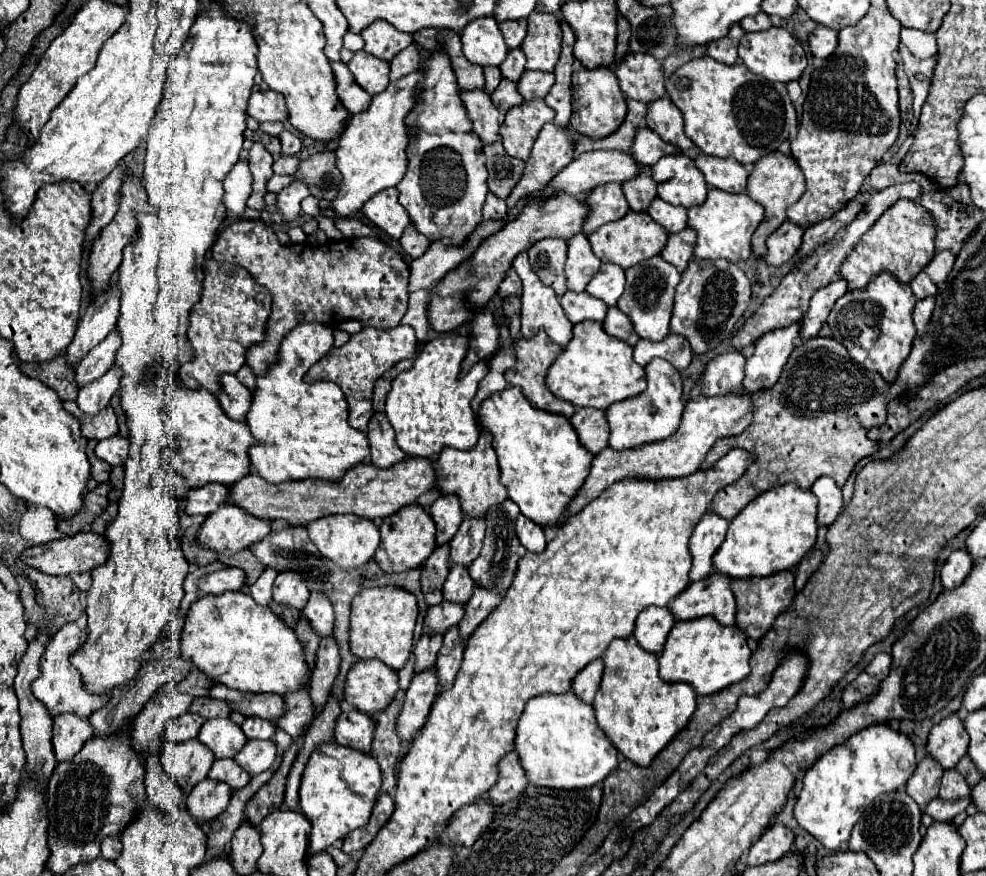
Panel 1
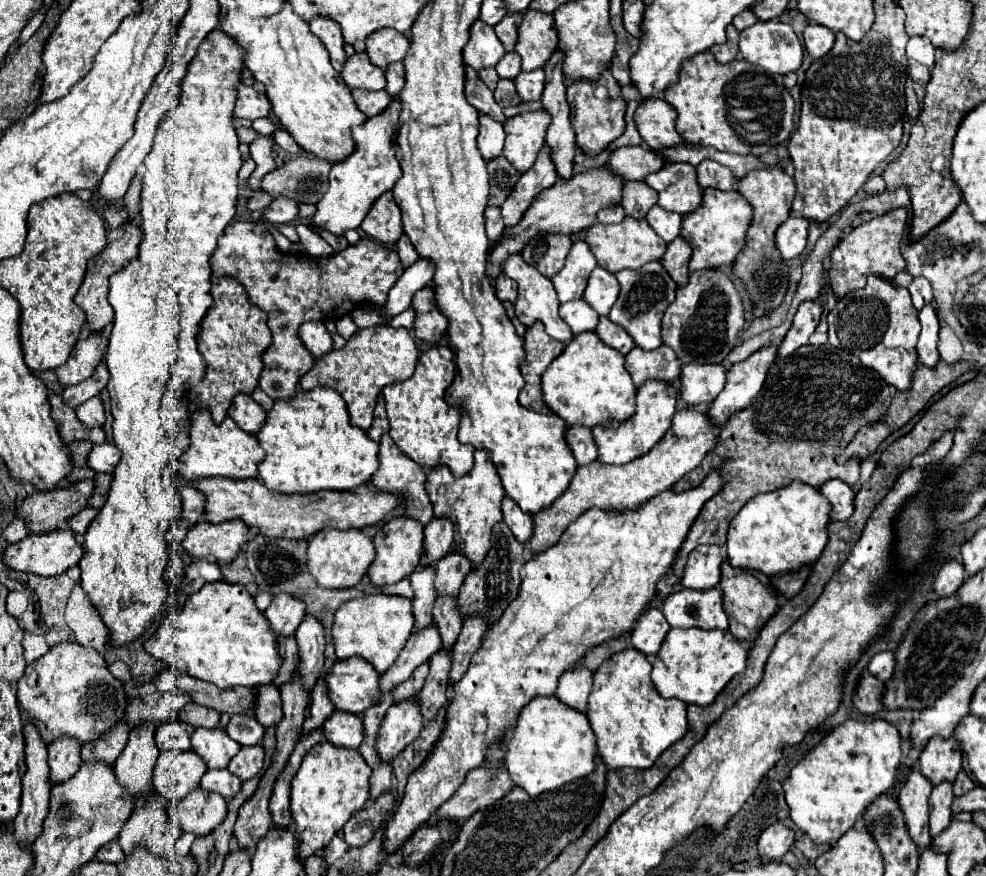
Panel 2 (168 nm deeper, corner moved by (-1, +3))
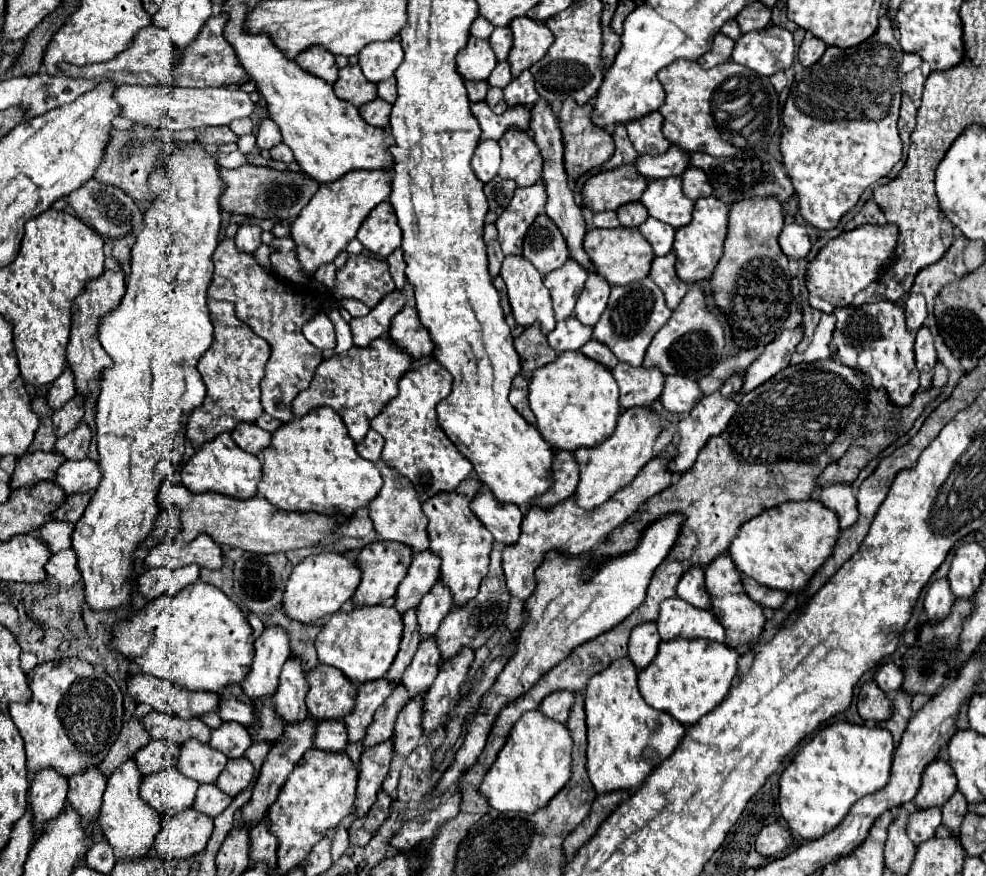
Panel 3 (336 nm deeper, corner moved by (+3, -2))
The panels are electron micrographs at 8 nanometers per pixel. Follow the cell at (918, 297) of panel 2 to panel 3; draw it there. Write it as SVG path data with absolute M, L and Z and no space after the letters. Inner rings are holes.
M911 293L905 301L905 315L907 315L907 327L909 331L917 331L925 317L927 317L927 305L925 305L925 297L923 295L917 295L917 293Z

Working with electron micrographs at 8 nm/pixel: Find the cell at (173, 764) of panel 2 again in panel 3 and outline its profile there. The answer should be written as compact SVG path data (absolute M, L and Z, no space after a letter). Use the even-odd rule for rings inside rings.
M163 769L157 773L149 773L141 783L141 797L157 809L163 817L177 815L179 811L193 805L199 783L193 779L185 779L177 769Z

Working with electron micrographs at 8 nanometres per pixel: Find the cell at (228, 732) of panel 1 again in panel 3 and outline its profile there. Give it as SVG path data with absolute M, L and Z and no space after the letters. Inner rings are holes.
M189 739L181 745L177 769L199 783L215 783L225 763L227 755L205 743L197 743L197 739Z

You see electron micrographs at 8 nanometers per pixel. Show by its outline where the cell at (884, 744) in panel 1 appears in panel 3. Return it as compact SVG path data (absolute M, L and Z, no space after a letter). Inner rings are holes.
M837 721L825 729L821 729L791 761L791 765L783 771L779 779L779 807L781 815L789 825L789 831L805 841L815 841L833 831L849 813L853 803L857 803L861 797L879 791L885 787L891 775L891 761L893 761L893 737L887 729L875 725L855 725L855 723L845 723Z

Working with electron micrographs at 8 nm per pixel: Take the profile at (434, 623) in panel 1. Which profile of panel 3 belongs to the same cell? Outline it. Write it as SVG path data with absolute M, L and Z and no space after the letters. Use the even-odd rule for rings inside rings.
M375 679L373 683L361 683L355 709L351 715L343 719L349 731L349 743L365 737L365 729L373 721L375 711L385 703L385 699L395 691L395 687L397 685L393 685L389 679Z

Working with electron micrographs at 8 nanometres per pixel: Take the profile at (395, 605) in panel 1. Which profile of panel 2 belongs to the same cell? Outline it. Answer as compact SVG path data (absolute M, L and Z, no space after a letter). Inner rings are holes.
M371 594L359 596L345 602L337 612L331 628L335 656L339 660L347 660L351 656L359 656L367 660L379 674L383 674L397 660L403 650L407 638L413 632L413 612L407 598L387 596L387 594Z

